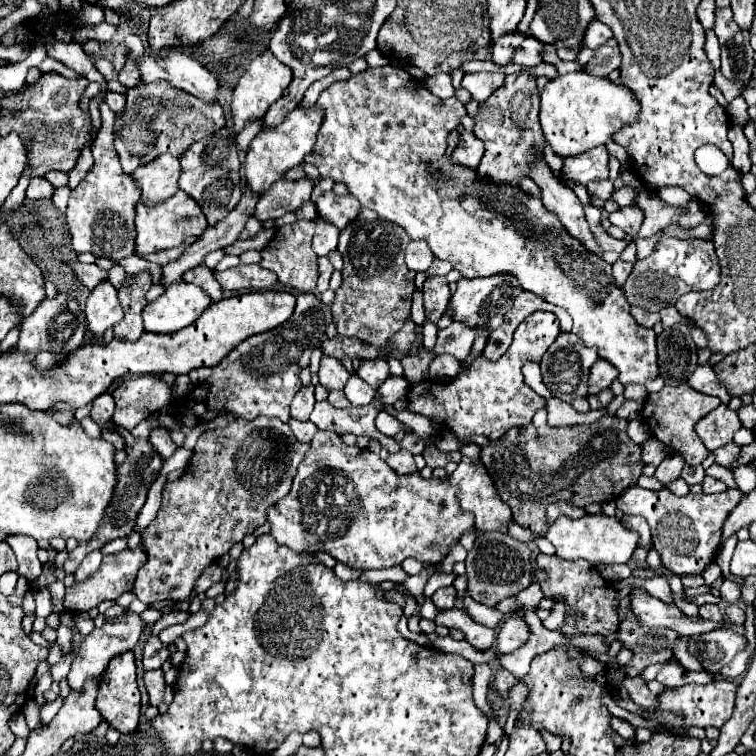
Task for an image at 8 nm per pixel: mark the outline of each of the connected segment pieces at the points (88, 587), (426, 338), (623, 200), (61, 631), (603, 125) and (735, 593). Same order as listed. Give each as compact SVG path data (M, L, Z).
M139 545L137 549L123 549L119 553L113 555L105 555L101 561L101 567L97 573L93 573L89 579L85 581L75 581L67 593L65 593L65 601L63 605L68 613L88 612L95 609L101 601L113 601L117 599L121 593L127 591L129 585L133 585L139 567L147 561L147 553L145 549Z
M425 321L425 325L423 325L423 347L427 349L427 351L431 351L433 347L435 347L435 339L437 339L437 327L435 325L431 325L431 321Z
M623 186L620 190L613 192L611 198L622 208L629 206L634 196L634 190L631 187Z
M63 625L57 629L57 645L63 655L69 655L75 651L75 645L71 645L71 629L65 629Z
M585 71L561 75L547 83L541 93L539 123L545 143L559 157L573 157L597 145L605 145L607 137L617 133L625 123L637 119L641 107L635 95L623 85L615 85L605 77L593 77Z
M727 577L723 579L723 585L719 591L721 591L721 599L725 603L737 603L741 597L741 587L733 579L727 579Z

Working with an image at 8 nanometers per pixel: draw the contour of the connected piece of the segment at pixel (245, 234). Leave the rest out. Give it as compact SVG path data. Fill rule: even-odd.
M251 217L249 221L247 221L247 225L245 225L245 229L241 231L241 237L239 239L251 239L251 237L255 237L259 231L261 231L261 221L257 221L255 217Z

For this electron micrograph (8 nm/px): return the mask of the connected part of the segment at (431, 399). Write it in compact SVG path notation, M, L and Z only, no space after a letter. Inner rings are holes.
M537 311L529 315L515 331L513 343L499 361L487 361L477 357L469 363L455 379L447 383L421 381L409 387L407 407L413 413L419 413L433 421L439 429L449 429L459 439L471 435L485 435L487 439L497 439L505 435L511 427L521 427L531 423L533 413L539 407L545 407L545 399L539 397L531 387L525 385L521 367L525 361L541 361L549 345L559 337L559 321L553 313Z

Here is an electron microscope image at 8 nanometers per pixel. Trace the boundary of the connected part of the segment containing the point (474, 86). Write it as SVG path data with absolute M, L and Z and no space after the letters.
M465 73L461 85L469 91L471 99L485 101L499 85L503 85L505 75L503 73Z

